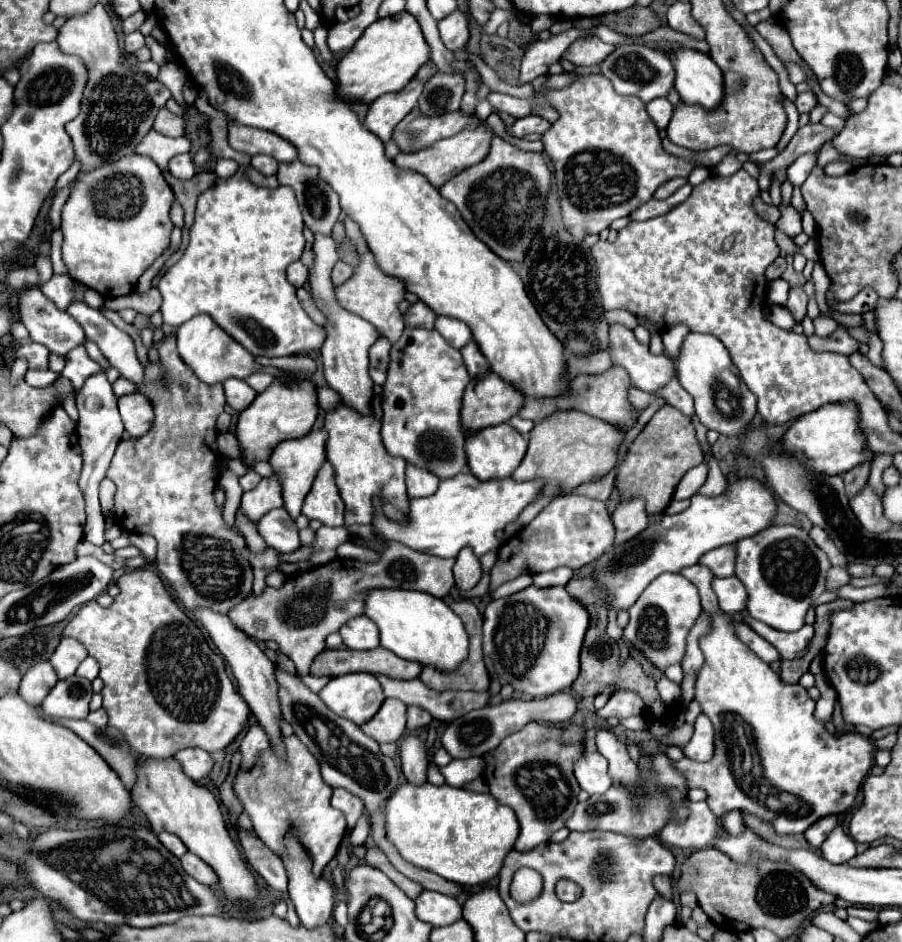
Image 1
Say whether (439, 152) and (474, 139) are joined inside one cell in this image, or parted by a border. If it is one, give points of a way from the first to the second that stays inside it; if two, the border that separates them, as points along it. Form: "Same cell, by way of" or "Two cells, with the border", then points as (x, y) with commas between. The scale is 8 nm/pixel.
Same cell, by way of (457, 152)

